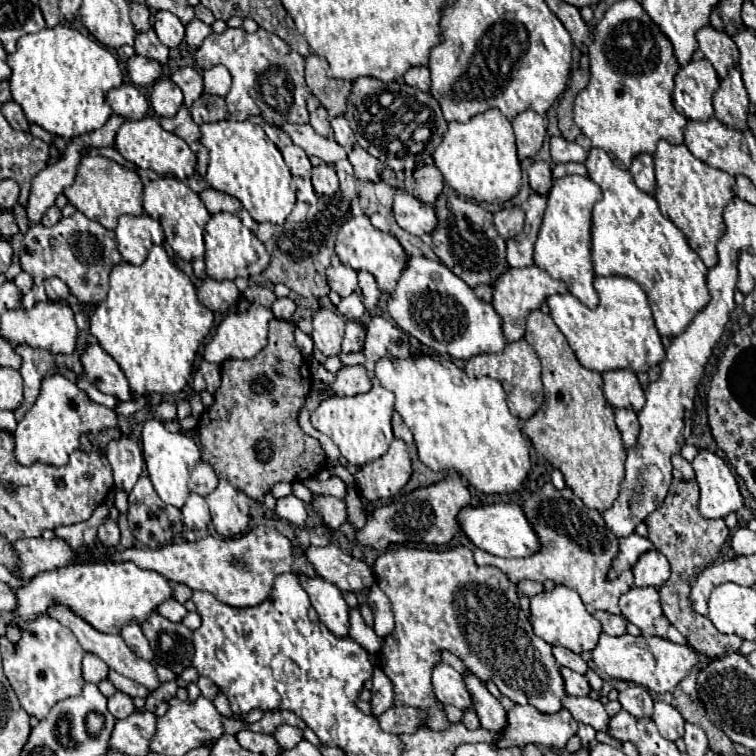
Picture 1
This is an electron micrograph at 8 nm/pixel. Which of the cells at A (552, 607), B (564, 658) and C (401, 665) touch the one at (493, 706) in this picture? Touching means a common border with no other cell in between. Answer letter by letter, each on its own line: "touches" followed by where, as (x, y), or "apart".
A: apart
B: apart
C: touches (476, 675)

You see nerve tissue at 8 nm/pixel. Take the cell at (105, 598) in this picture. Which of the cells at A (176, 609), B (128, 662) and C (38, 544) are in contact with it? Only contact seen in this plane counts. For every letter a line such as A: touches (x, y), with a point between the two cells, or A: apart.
A: touches (163, 601)
B: touches (81, 617)
C: touches (51, 570)

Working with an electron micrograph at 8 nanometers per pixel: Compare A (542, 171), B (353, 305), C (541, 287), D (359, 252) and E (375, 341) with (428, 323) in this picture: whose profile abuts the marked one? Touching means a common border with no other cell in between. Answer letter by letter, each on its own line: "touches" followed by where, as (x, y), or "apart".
A: apart
B: apart
C: touches (502, 321)
D: touches (400, 276)
E: touches (401, 328)

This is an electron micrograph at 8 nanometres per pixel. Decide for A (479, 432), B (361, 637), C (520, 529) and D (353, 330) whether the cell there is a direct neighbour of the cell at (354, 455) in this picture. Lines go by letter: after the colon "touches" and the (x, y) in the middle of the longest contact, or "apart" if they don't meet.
A: touches (388, 390)
B: apart
C: apart
D: apart

